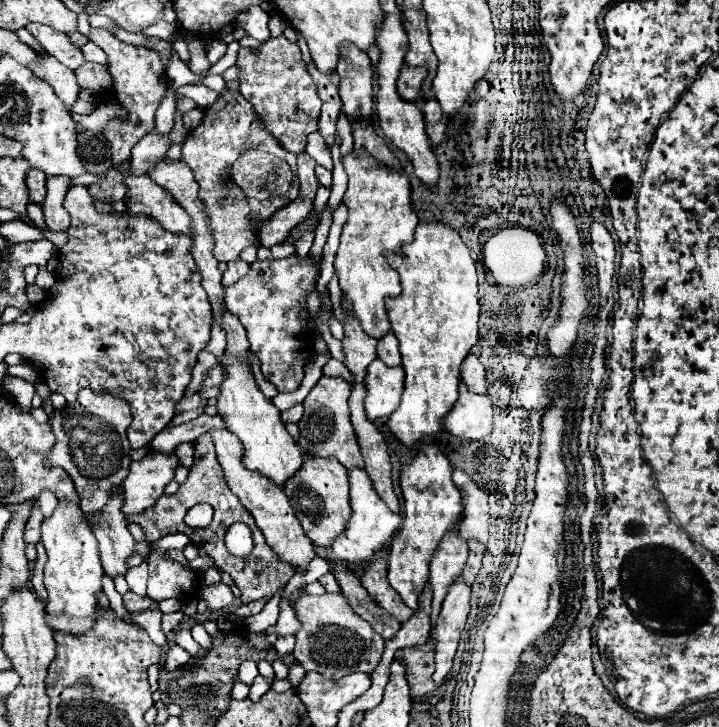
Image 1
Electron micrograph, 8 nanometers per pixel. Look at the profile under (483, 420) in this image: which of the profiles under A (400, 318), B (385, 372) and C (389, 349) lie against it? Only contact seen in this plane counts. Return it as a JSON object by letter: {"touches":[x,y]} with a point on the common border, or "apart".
{"A":{"touches":[451,407]},"B":"apart","C":"apart"}

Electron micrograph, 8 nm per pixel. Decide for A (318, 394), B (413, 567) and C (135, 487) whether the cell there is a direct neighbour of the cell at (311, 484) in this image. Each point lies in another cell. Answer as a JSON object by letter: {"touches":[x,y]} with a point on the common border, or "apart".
{"A":{"touches":[328,457]},"B":"apart","C":"apart"}

